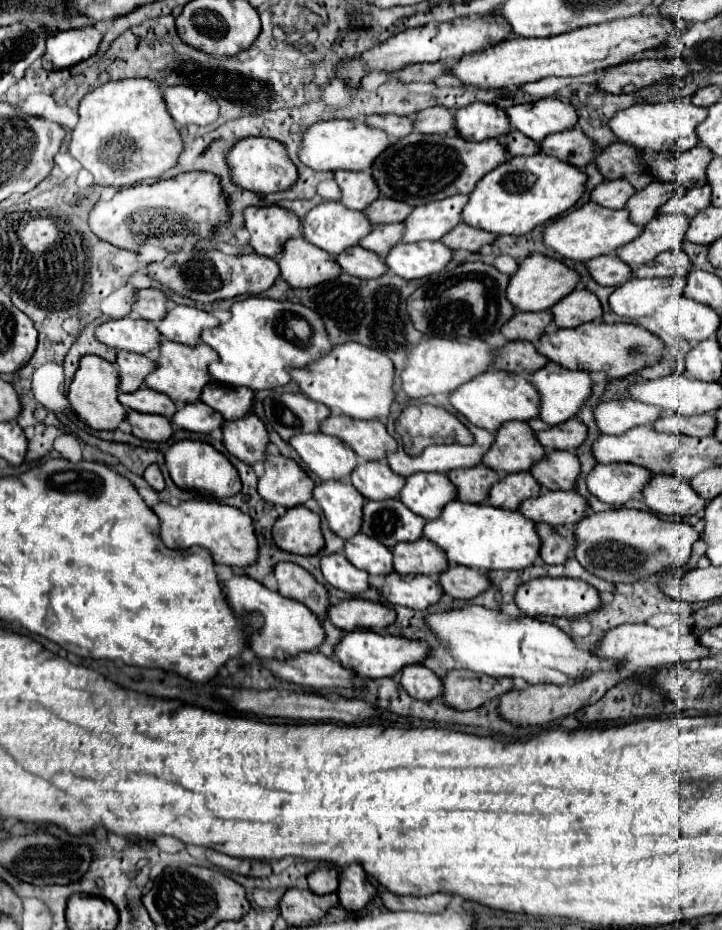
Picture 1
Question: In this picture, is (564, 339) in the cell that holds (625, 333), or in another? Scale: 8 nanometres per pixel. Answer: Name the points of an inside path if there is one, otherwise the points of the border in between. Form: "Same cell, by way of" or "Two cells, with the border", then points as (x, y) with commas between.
Same cell, by way of (587, 339), (577, 337)

